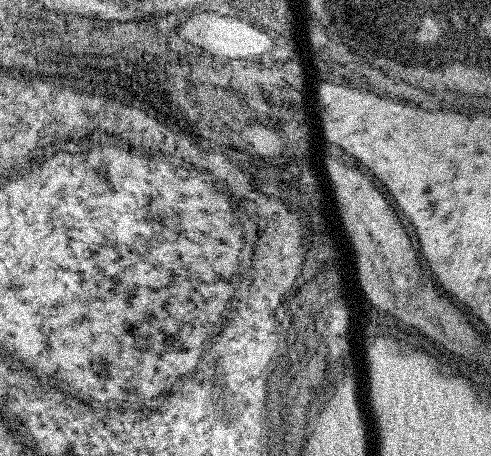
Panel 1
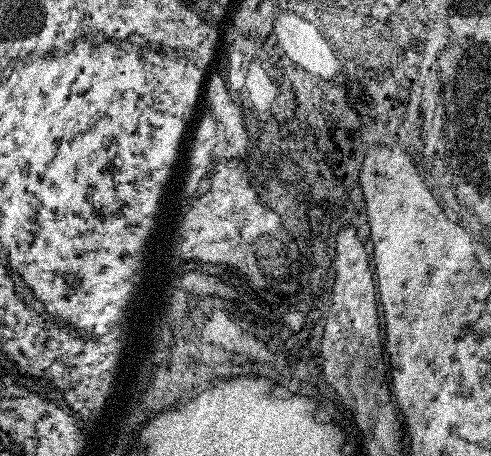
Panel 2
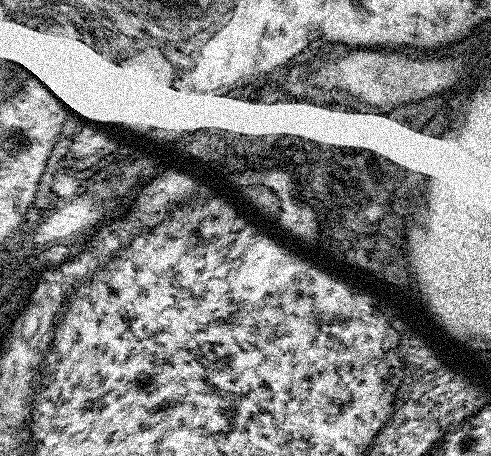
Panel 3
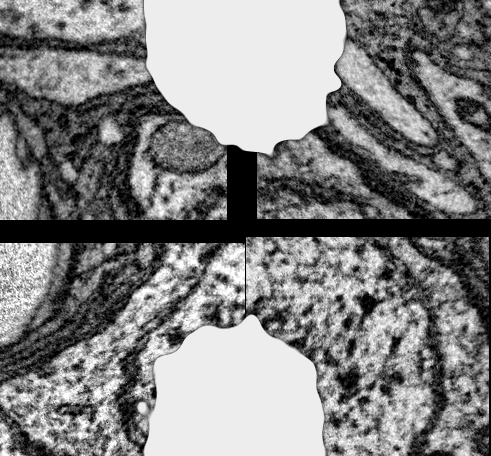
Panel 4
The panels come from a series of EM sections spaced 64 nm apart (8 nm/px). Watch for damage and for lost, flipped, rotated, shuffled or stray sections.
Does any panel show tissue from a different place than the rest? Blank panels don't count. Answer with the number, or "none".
none

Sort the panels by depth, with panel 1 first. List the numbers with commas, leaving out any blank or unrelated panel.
1, 2, 4, 3

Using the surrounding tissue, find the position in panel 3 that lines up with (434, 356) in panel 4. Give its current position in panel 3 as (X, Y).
(42, 400)

